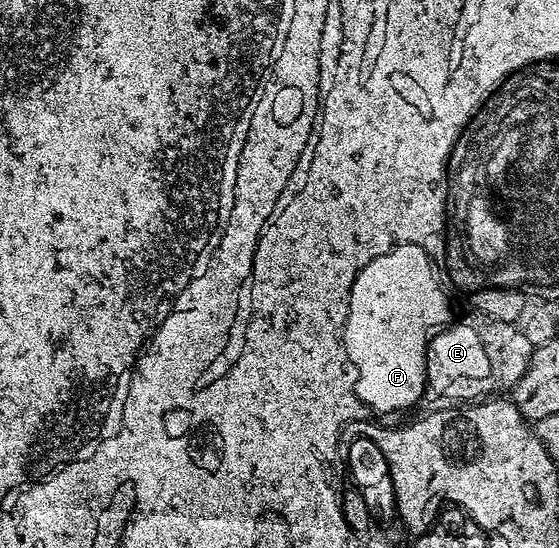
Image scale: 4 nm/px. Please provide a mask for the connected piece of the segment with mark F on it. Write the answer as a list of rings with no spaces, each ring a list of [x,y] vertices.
[[[401,242],[394,246],[383,256],[376,256],[370,260],[358,273],[357,279],[353,283],[353,289],[350,292],[349,299],[349,315],[345,323],[345,331],[342,333],[342,341],[346,351],[346,357],[349,364],[358,373],[353,380],[354,393],[367,405],[367,408],[378,411],[396,411],[412,406],[418,402],[423,393],[427,390],[426,378],[426,350],[428,349],[429,341],[434,332],[441,330],[450,320],[450,303],[448,297],[440,285],[434,267],[430,261],[429,255],[420,247],[417,242]]]

